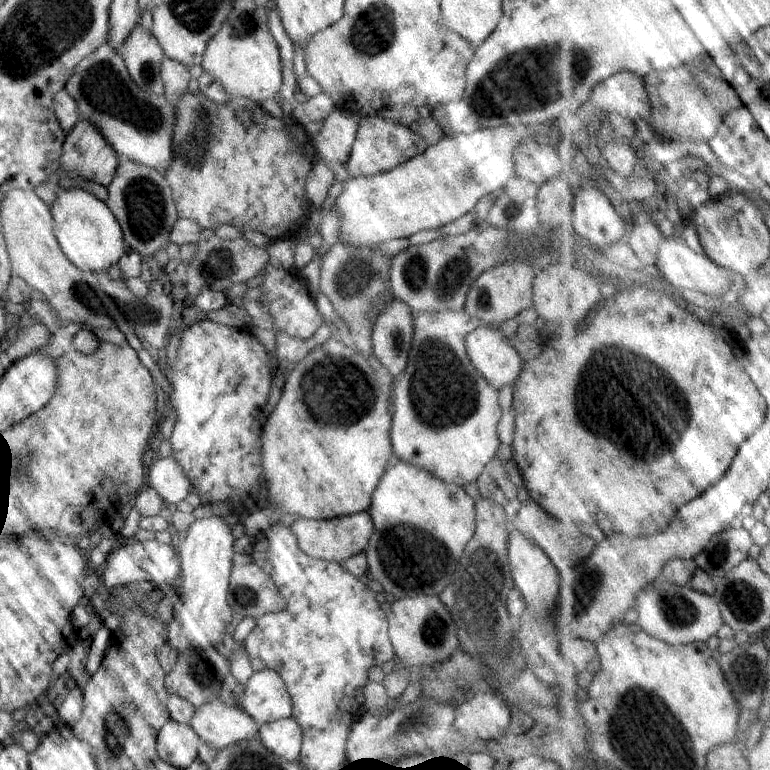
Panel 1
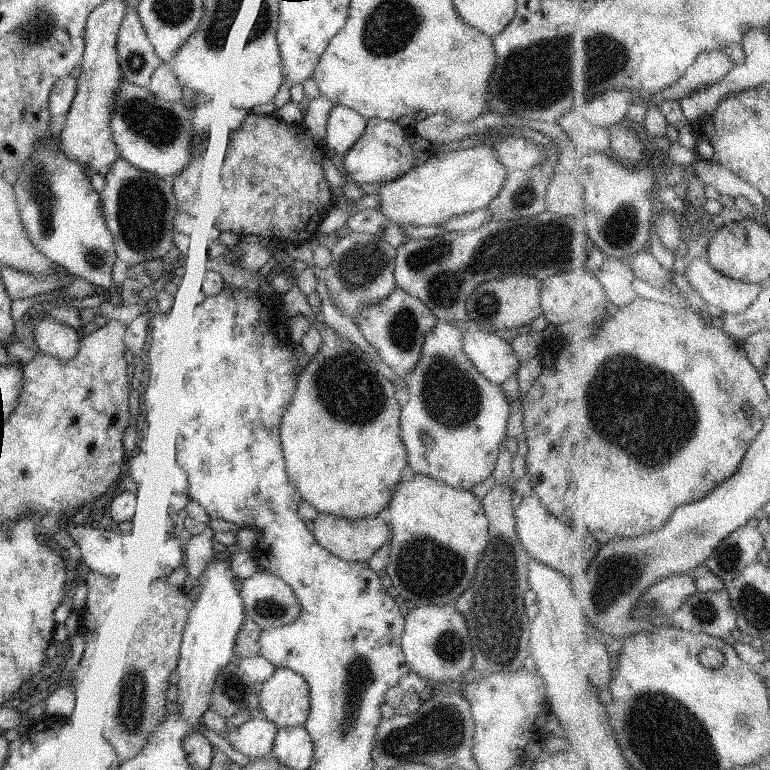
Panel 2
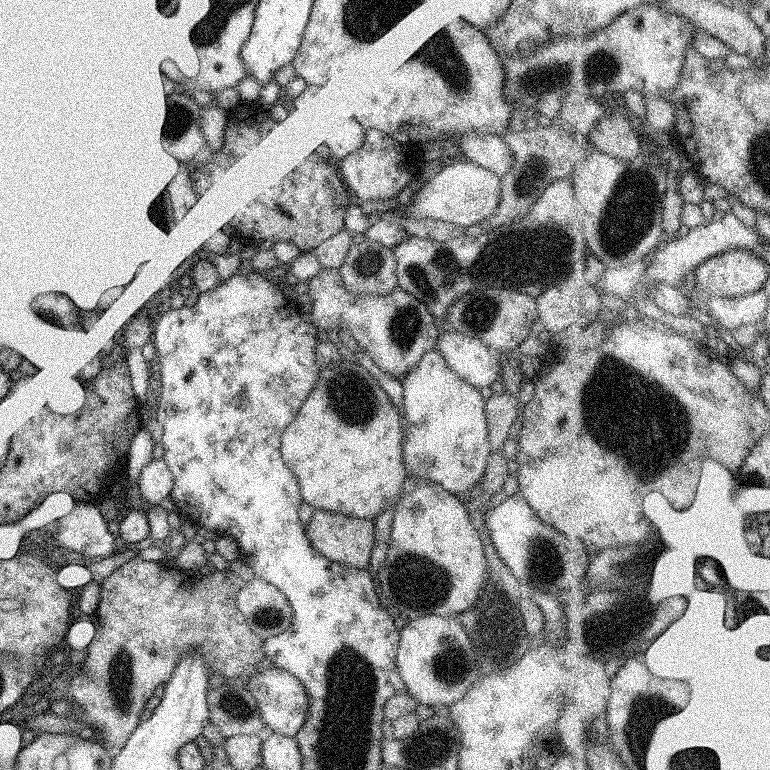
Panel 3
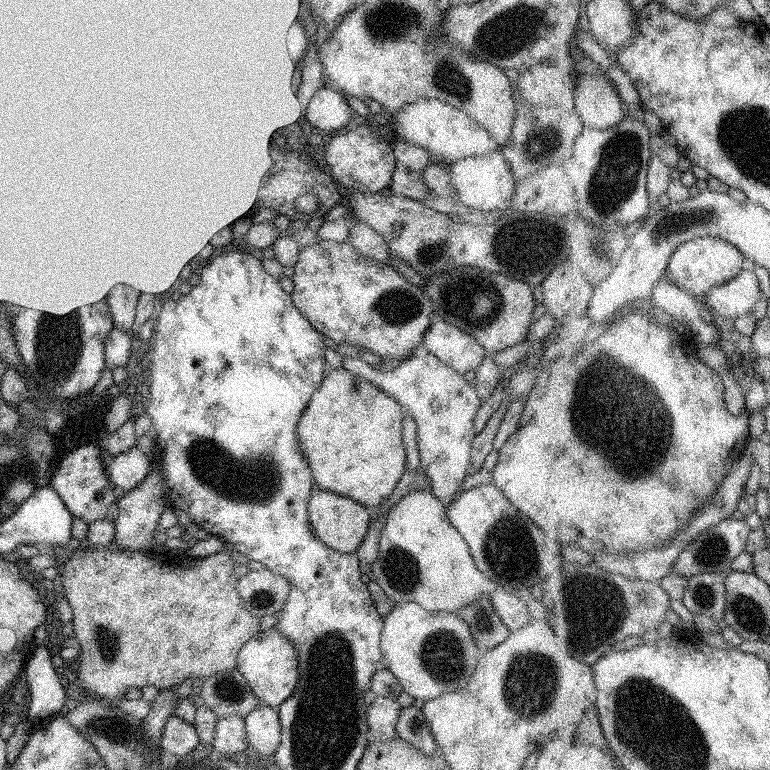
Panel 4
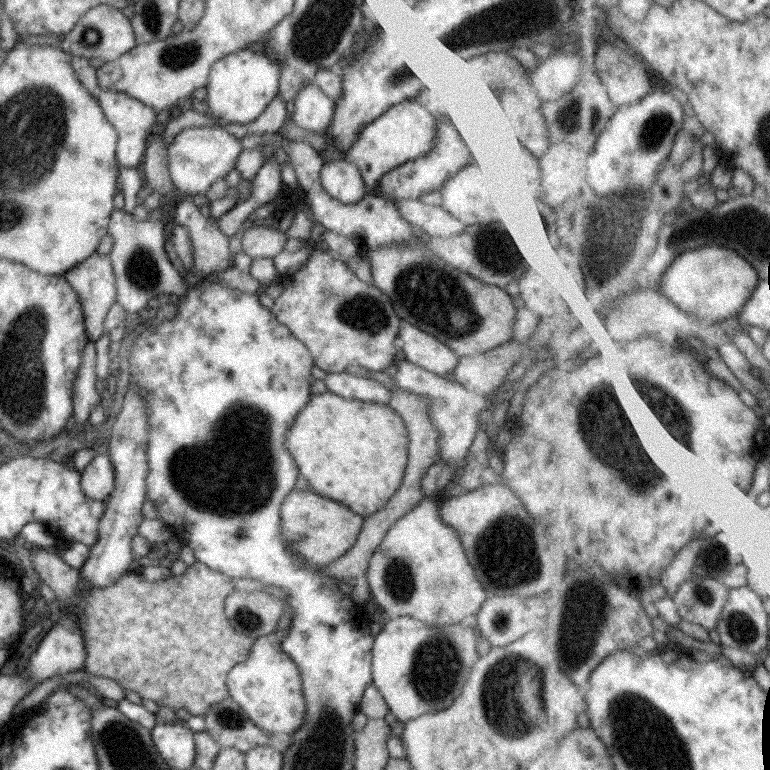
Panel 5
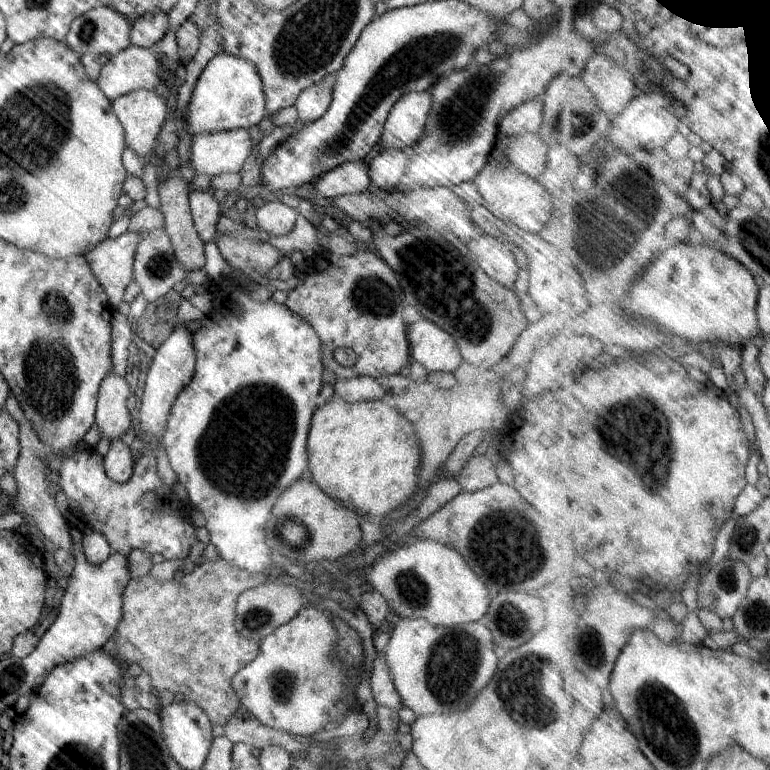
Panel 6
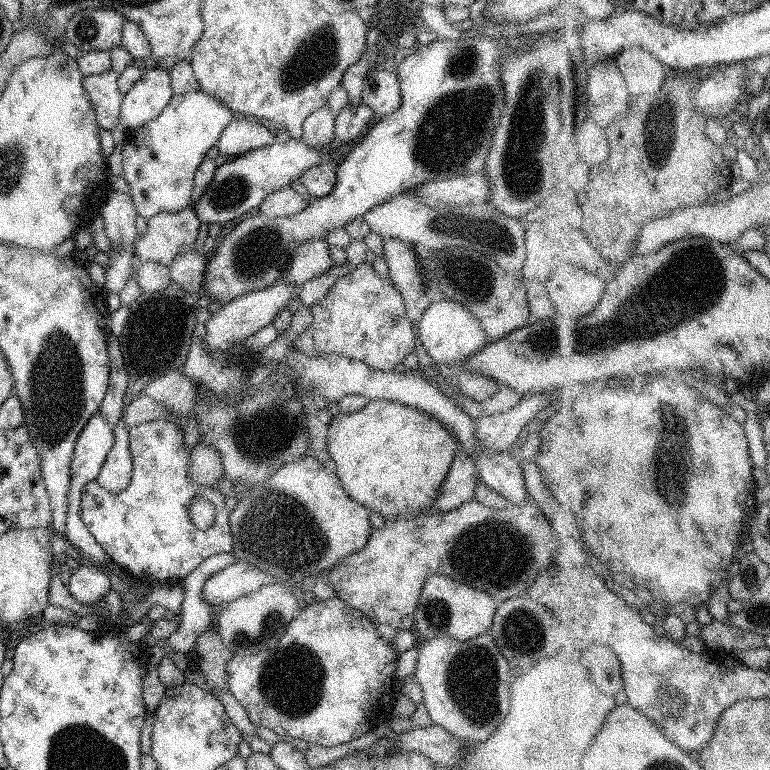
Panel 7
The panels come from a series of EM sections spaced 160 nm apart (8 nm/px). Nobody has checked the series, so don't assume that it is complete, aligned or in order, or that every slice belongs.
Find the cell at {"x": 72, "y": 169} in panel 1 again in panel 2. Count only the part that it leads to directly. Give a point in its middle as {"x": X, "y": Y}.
{"x": 87, "y": 139}

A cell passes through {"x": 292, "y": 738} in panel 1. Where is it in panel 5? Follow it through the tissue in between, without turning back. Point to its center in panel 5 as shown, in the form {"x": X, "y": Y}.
{"x": 262, "y": 763}

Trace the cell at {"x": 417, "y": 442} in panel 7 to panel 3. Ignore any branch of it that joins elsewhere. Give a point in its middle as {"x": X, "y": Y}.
{"x": 344, "y": 448}

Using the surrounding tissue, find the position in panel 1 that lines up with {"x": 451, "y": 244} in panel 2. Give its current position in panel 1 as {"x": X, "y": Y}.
{"x": 443, "y": 242}

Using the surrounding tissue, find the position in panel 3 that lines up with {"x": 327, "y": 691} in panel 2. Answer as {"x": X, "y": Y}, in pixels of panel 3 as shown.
{"x": 321, "y": 700}

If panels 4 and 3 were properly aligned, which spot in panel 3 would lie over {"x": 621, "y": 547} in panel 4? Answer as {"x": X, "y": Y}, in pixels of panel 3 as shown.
{"x": 640, "y": 554}

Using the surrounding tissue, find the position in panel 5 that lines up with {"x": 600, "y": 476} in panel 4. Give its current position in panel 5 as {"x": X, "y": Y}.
{"x": 606, "y": 481}

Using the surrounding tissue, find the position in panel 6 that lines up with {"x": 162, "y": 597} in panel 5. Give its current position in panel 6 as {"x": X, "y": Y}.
{"x": 178, "y": 586}

